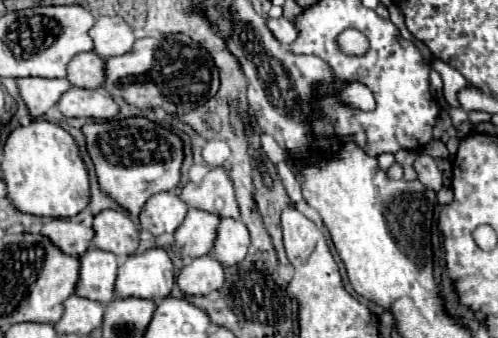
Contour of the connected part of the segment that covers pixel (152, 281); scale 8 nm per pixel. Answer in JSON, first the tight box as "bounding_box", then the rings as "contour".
{"bounding_box":[117,247,175,299],"contour":[[[161,247],[127,257],[117,275],[117,297],[143,297],[161,299],[171,293],[175,283],[175,269],[169,253]]]}

